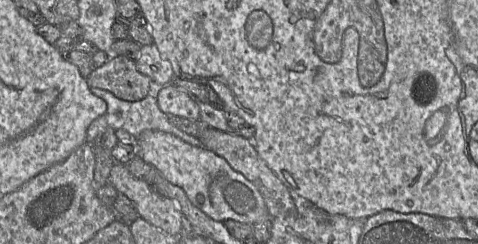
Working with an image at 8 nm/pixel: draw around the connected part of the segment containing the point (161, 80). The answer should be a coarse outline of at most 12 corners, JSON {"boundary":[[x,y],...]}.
{"boundary":[[142,45],[135,61],[154,87],[173,82],[174,71],[155,45]]}

